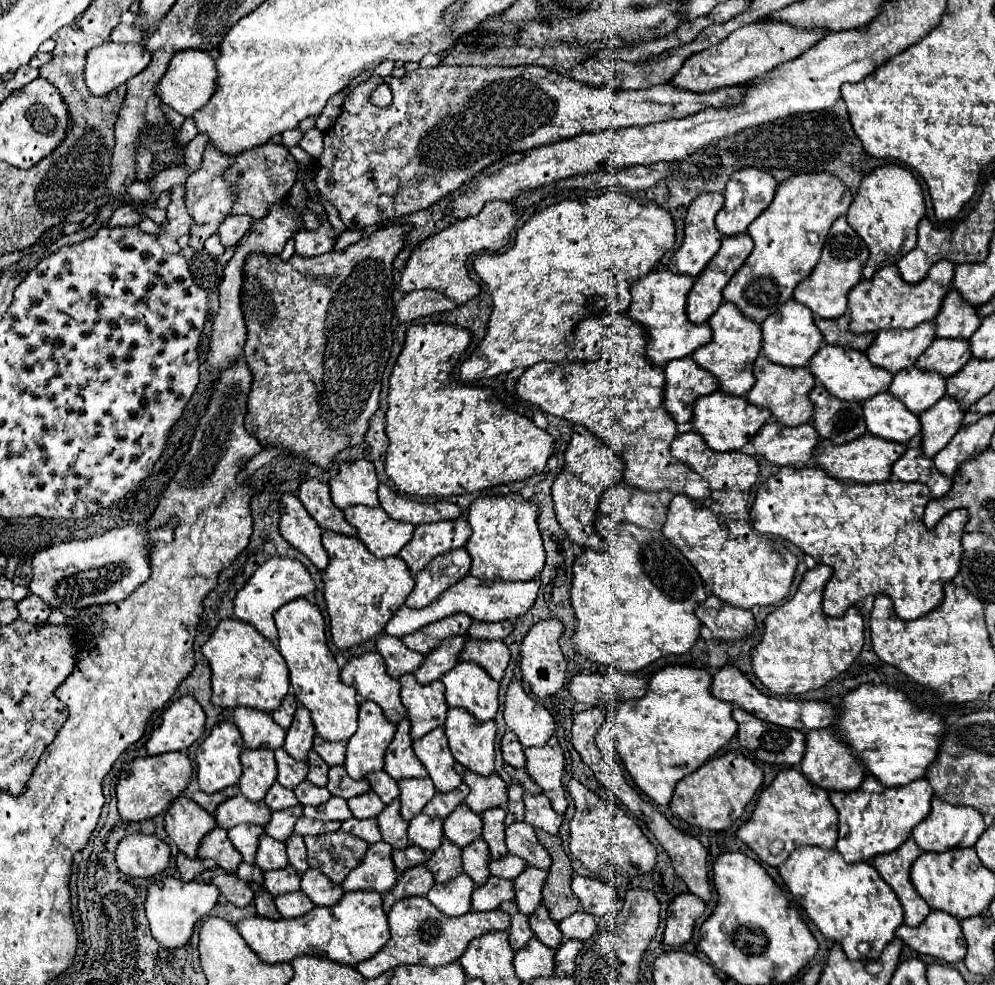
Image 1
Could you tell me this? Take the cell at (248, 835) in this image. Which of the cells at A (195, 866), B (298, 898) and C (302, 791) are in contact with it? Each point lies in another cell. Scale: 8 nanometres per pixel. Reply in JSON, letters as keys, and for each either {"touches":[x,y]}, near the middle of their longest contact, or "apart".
{"A":"apart","B":"apart","C":"apart"}

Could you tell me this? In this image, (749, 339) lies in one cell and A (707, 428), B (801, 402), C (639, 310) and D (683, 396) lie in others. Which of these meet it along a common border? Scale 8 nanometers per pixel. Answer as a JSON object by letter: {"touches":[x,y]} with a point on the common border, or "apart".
{"A":{"touches":[731,394]},"B":{"touches":[753,374]},"C":{"touches":[707,342]},"D":{"touches":[705,370]}}

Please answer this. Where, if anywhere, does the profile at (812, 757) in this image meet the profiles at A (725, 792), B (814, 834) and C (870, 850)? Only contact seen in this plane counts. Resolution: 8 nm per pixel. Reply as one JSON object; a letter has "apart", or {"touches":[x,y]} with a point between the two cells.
{"A":"apart","B":{"touches":[811,782]},"C":{"touches":[851,790]}}

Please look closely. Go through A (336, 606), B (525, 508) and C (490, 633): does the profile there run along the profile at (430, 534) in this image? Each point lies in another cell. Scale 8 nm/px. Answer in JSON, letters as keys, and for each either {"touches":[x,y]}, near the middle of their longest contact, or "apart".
{"A":{"touches":[406,565]},"B":{"touches":[470,530]},"C":"apart"}

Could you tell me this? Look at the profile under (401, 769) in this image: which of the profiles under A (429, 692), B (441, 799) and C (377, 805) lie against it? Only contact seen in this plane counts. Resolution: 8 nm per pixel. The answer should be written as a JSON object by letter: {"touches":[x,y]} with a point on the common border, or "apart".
{"A":{"touches":[410,729]},"B":"apart","C":"apart"}

